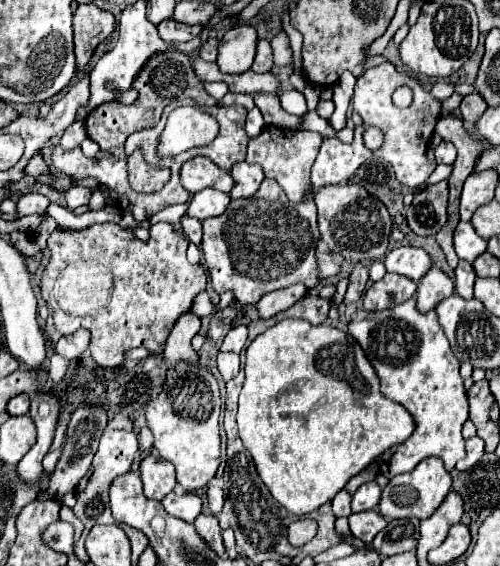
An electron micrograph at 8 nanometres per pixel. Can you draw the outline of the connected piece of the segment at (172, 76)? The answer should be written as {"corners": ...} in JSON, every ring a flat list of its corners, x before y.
{"corners":[[166,50,166,54,154,54,150,62,138,72,138,78,132,82,132,88,138,92,136,102,132,104,122,104,122,102,108,102,102,104,98,110,90,112,86,118,86,132,88,138,94,140,102,150,114,154,116,158,124,158,124,140,138,130,152,128,158,118,162,116,162,110,166,104,174,100,184,100,192,98,198,106,214,106,216,100,206,94,202,82,194,74,194,66,190,56,178,52,178,50]]}

